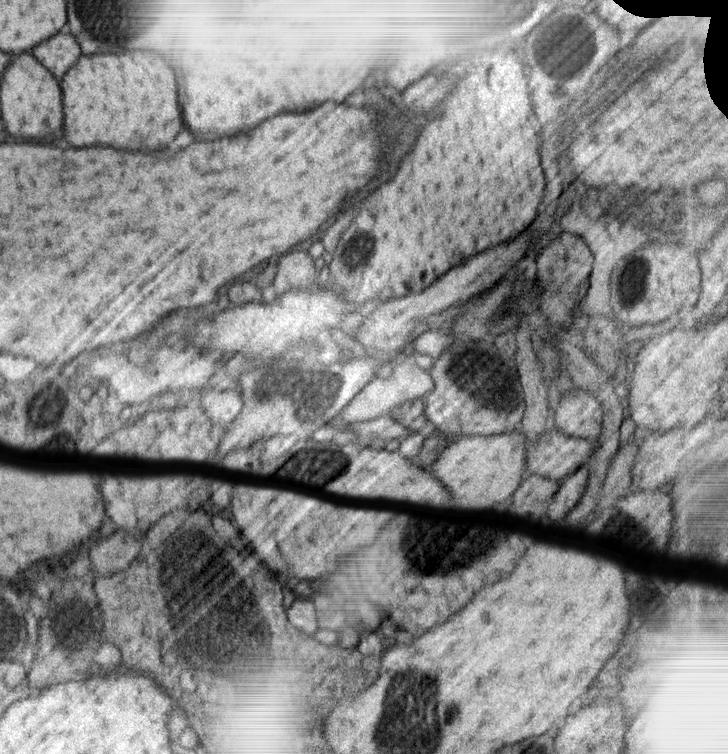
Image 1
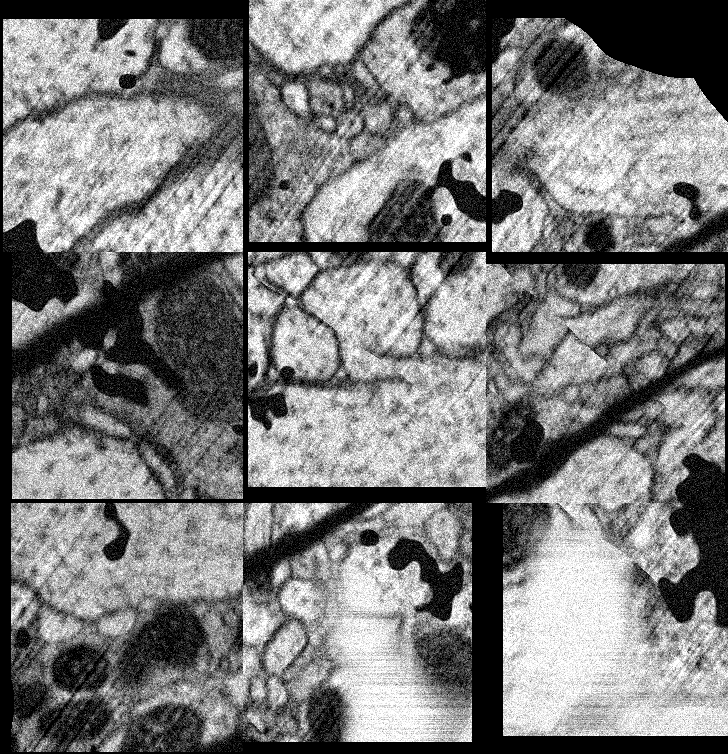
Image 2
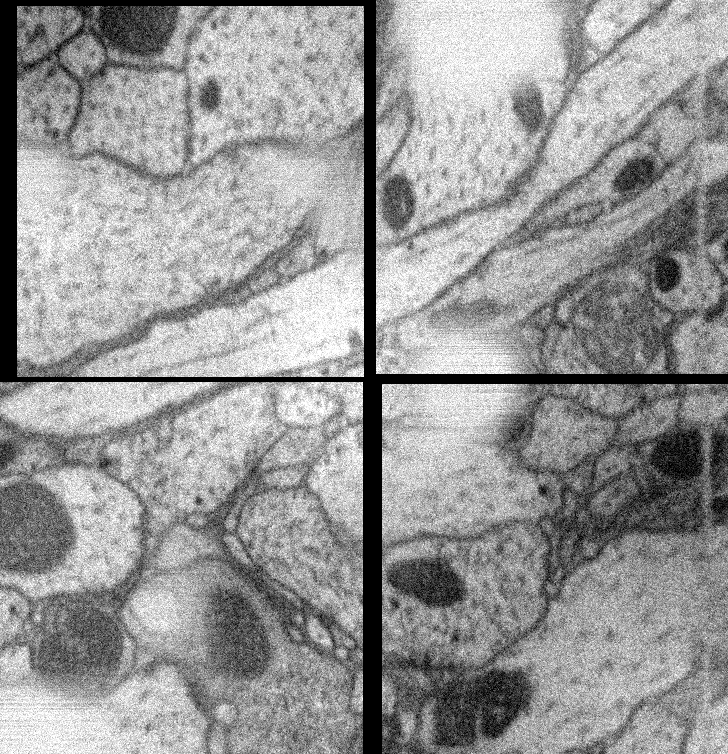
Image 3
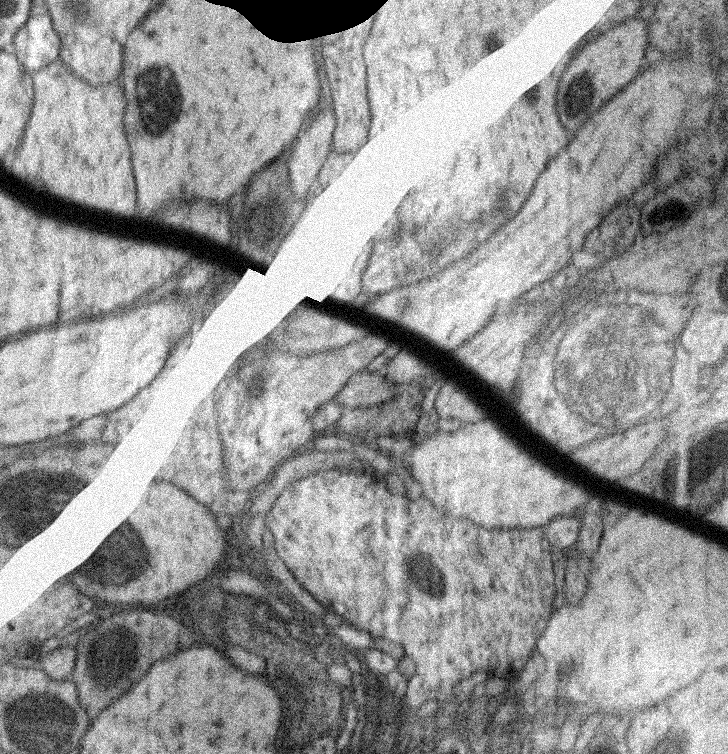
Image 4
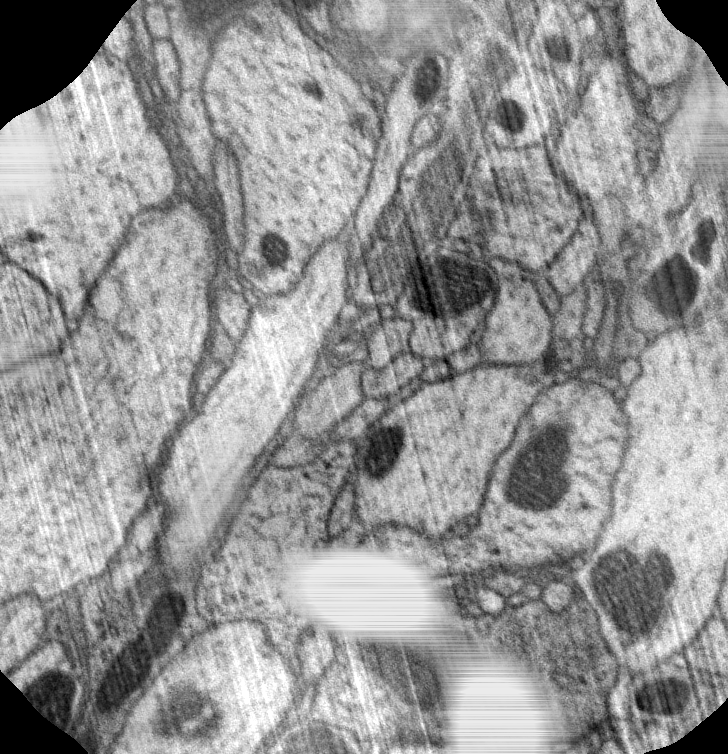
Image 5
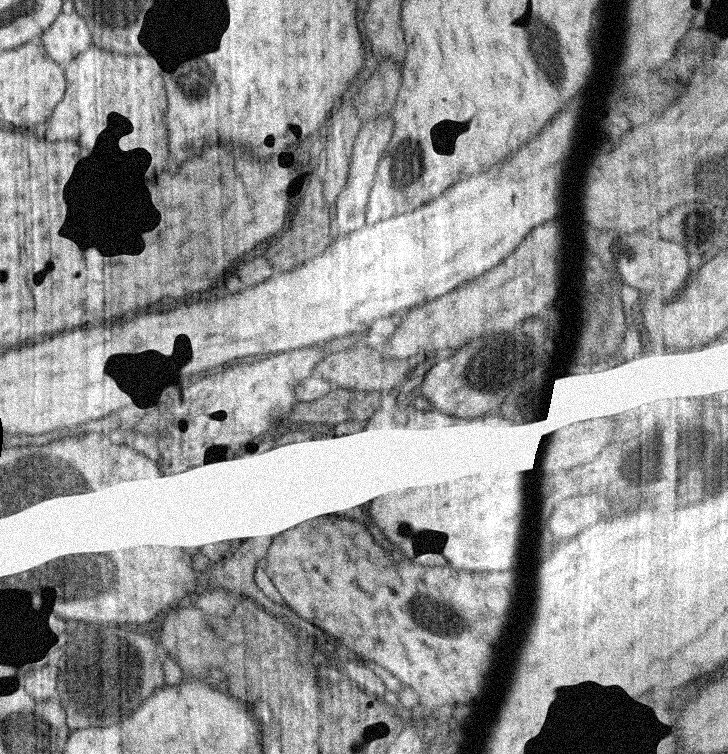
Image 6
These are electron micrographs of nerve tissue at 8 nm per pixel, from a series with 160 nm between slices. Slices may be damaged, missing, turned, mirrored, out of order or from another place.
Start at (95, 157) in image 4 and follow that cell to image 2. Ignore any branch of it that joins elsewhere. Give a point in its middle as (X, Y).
(372, 307)

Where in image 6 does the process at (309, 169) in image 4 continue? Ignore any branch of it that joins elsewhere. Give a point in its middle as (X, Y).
(346, 126)

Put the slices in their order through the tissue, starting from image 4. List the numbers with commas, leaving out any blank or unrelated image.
4, 6, 3, 5, 1, 2

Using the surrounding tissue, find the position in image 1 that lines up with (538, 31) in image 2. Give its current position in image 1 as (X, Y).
(538, 15)

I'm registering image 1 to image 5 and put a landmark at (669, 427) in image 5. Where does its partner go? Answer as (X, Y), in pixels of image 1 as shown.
(568, 586)

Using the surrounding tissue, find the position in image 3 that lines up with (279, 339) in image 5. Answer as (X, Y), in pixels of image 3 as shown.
(341, 298)

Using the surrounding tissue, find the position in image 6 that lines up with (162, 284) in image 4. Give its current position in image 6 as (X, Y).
(164, 311)

